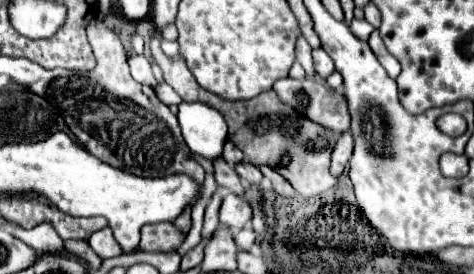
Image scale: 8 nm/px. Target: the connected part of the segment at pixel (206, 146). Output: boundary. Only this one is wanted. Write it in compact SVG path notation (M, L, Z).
M182 102L178 108L178 122L188 148L212 162L220 158L228 134L224 116L202 102Z

